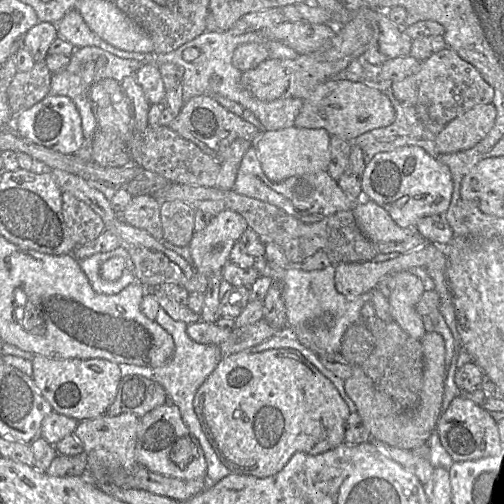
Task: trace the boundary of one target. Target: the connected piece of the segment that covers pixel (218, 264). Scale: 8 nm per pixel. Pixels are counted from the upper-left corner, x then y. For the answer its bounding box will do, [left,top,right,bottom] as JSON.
[188,210,248,274]

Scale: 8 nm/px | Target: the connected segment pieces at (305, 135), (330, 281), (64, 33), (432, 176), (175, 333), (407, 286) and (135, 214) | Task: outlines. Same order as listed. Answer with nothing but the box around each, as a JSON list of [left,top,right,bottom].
[[253,126,331,182],[261,264,378,356],[56,9,152,63],[362,146,453,228],[119,307,224,450],[389,270,426,340],[119,195,163,241]]

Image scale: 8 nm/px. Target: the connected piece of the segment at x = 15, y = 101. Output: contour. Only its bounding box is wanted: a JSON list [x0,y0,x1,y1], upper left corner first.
[7,61,52,118]

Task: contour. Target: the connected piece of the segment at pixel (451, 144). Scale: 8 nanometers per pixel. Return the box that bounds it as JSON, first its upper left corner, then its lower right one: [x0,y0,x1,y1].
[436,105,496,154]

